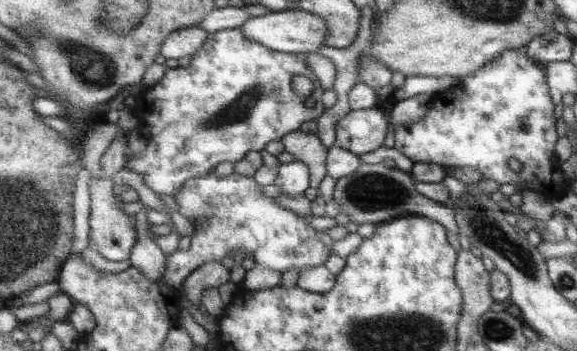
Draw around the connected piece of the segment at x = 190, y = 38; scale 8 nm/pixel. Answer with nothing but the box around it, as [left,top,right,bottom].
[159,26,207,59]

